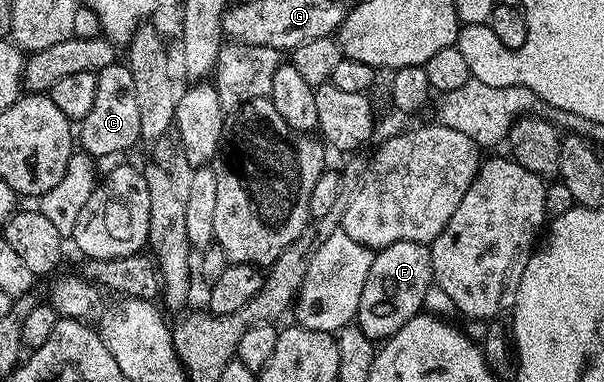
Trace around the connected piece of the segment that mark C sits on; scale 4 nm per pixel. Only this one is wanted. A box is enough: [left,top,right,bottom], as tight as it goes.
[77,61,140,157]

